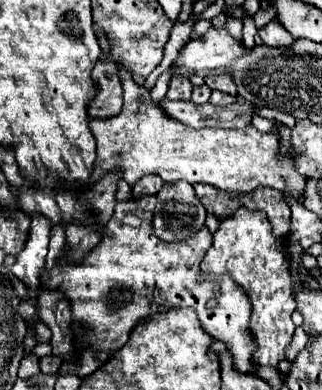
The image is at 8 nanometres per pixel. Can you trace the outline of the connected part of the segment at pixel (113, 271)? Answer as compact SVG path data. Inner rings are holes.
M154 197L116 203L100 243L80 261L72 261L70 247L64 245L62 253L56 257L56 265L42 271L40 287L58 291L70 301L72 321L84 331L76 339L104 353L118 351L128 341L132 327L140 319L154 315L158 307L192 307L198 313L202 329L226 341L226 345L234 349L238 369L250 373L250 353L254 349L254 345L250 345L250 333L246 333L250 301L230 277L206 279L200 273L200 261L212 245L210 231L202 227L202 237L188 237L182 243L162 243L152 231L152 211ZM124 221L140 221L140 225L128 227Z

